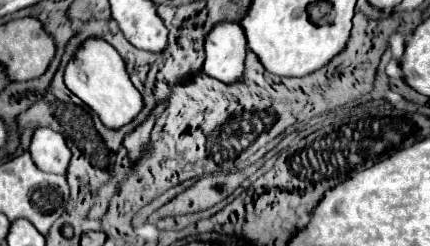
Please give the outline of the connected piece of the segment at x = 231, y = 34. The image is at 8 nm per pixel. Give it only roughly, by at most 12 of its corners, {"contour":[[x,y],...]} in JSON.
{"contour":[[221,22],[205,40],[203,70],[245,78],[245,32]]}

